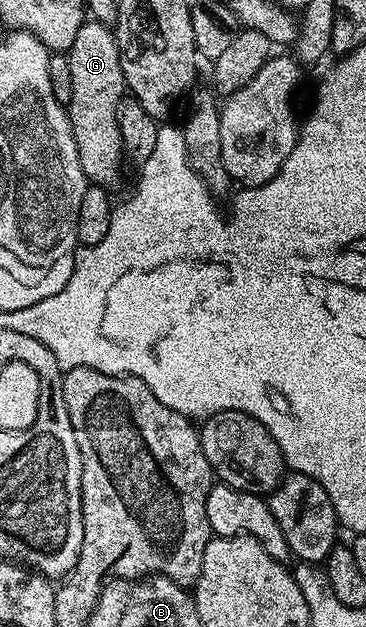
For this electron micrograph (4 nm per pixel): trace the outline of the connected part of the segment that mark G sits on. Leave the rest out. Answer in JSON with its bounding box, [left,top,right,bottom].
[67,20,127,192]

